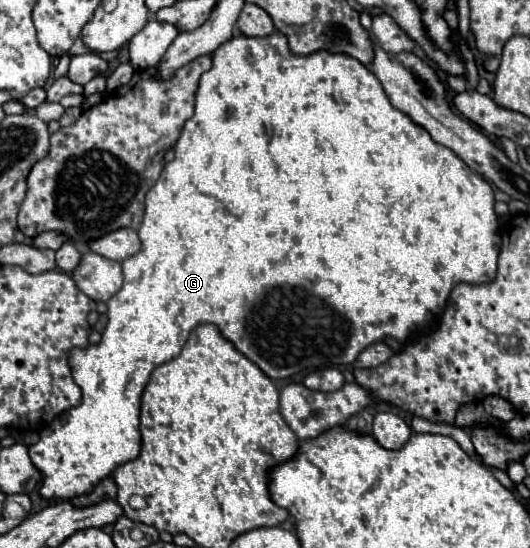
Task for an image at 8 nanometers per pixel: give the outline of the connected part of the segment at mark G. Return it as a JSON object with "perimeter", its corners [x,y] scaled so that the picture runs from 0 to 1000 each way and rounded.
{"perimeter":[[[530,58],[496,69],[470,69],[458,62],[440,66],[421,77],[398,106],[398,128],[383,131],[375,142],[375,161],[368,168],[368,208],[349,223],[330,263],[330,288],[311,299],[300,328],[277,350],[274,394],[262,416],[266,456],[228,478],[236,511],[228,529],[202,551],[206,588],[194,602],[194,620],[160,639],[142,635],[130,650],[138,693],[153,708],[157,730],[149,741],[111,755],[92,774],[92,785],[81,785],[74,807],[55,814],[55,832],[81,865],[81,909],[130,912],[149,901],[168,901],[221,850],[262,832],[262,741],[274,697],[281,697],[281,682],[300,664],[338,650],[357,606],[372,591],[398,588],[413,595],[417,609],[508,690],[534,693],[564,679],[594,679],[598,672],[609,675],[625,668],[666,664],[685,635],[704,624],[719,624],[726,613],[738,613],[753,624],[772,620],[779,602],[798,595],[809,580],[832,577],[862,515],[926,515],[930,500],[938,496],[945,434],[938,391],[930,383],[934,365],[926,339],[915,332],[915,325],[889,314],[885,303],[862,281],[855,281],[855,274],[825,263],[798,230],[779,226],[764,204],[742,197],[723,168],[719,150],[677,109],[655,99],[625,99],[621,91],[557,102],[542,84],[542,66]]]}

